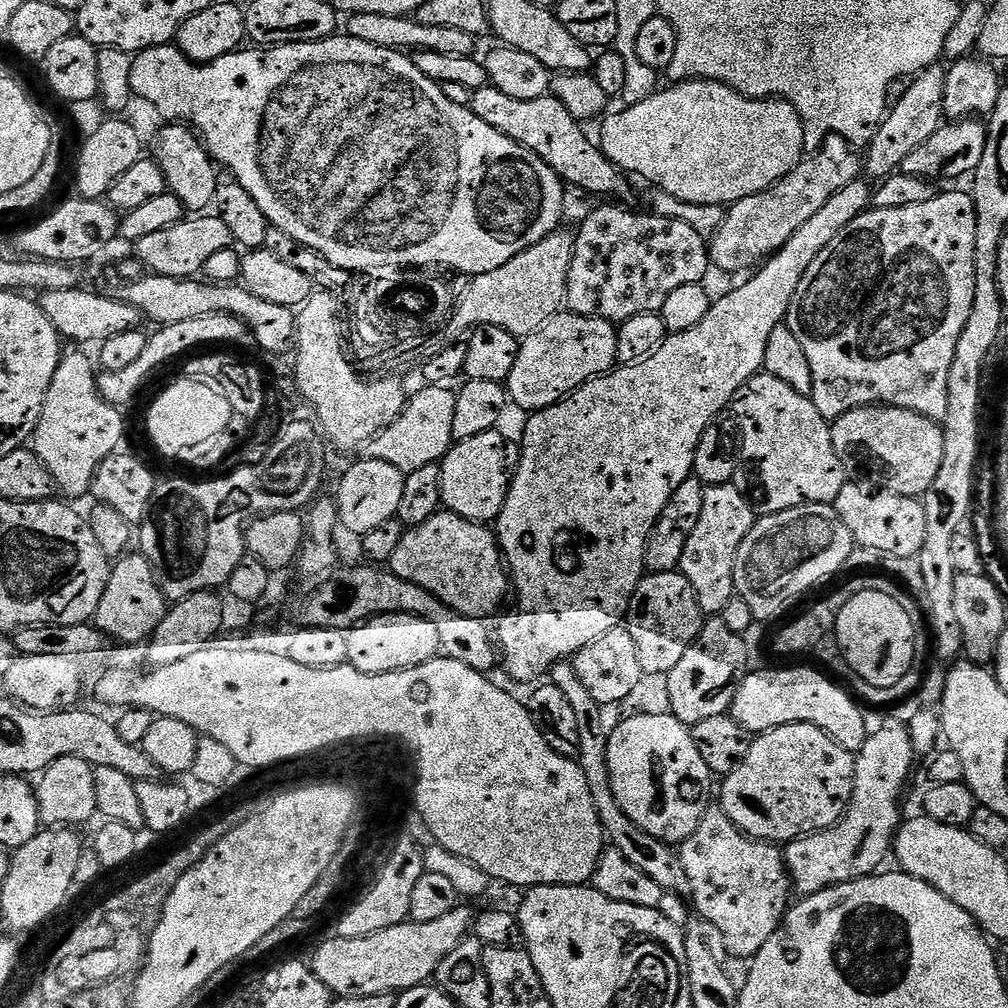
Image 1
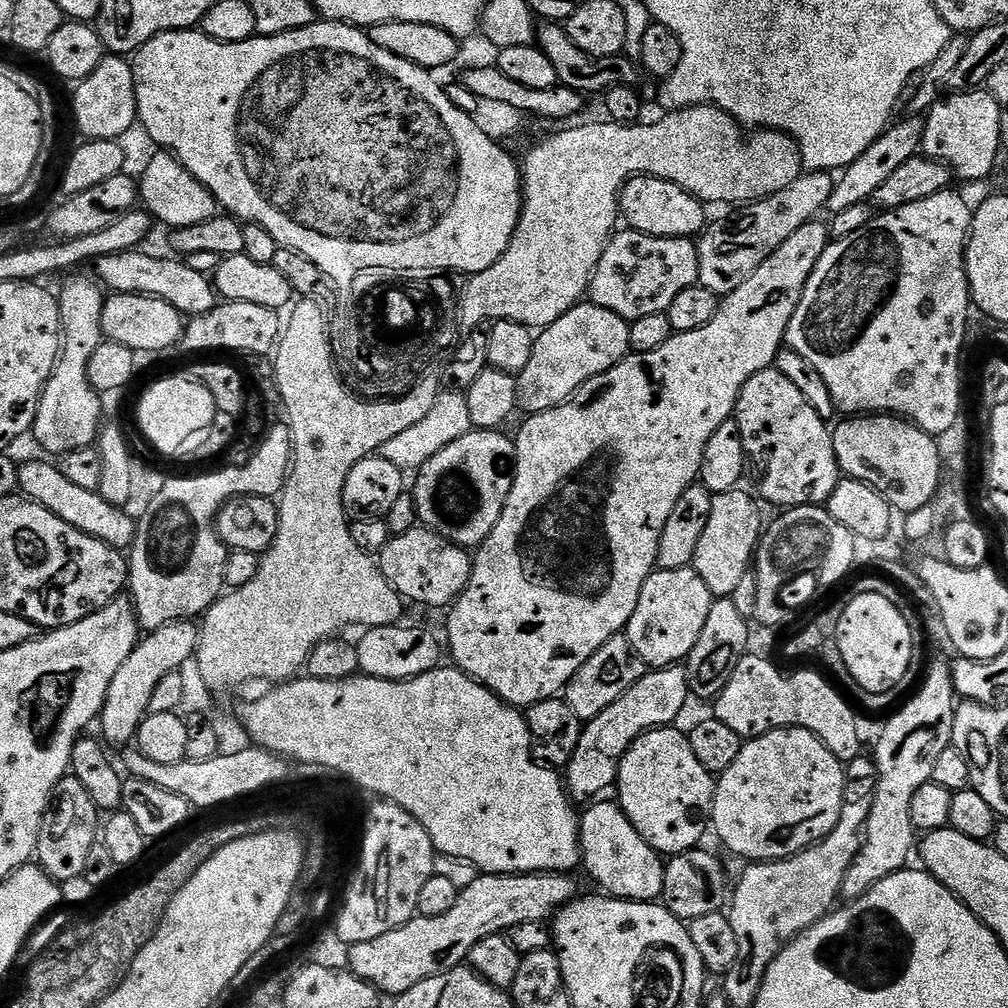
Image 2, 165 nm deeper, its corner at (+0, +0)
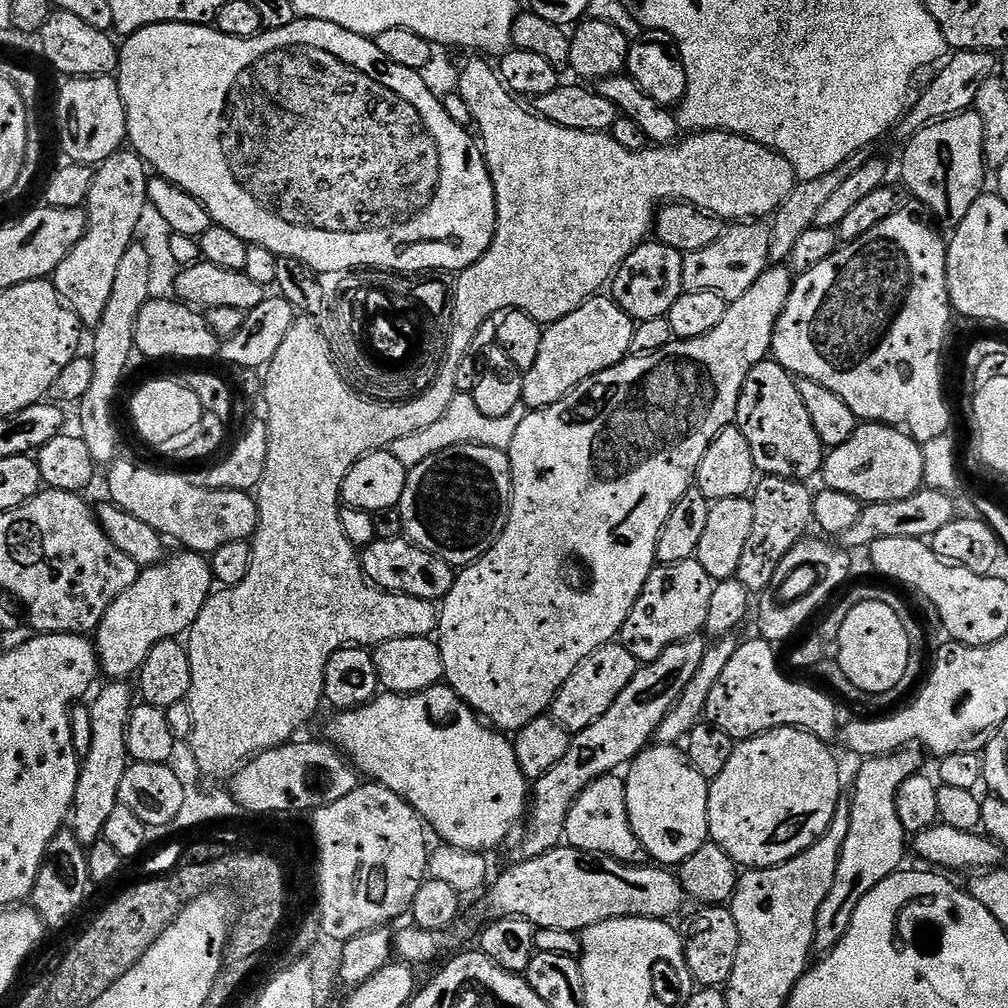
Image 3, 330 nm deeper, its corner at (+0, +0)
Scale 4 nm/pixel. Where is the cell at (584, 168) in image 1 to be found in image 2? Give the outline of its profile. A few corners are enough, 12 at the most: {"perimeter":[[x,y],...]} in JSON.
{"perimeter":[[630,176],[620,191],[629,229],[696,238],[705,205],[657,176]]}

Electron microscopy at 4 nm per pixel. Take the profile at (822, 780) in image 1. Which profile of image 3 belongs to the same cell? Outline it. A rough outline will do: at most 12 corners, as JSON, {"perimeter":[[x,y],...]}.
{"perimeter":[[803,728],[741,740],[708,786],[708,835],[769,868],[826,834],[842,795]]}

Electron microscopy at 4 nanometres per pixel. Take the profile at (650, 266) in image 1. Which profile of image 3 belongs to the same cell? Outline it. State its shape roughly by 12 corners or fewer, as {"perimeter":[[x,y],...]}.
{"perimeter":[[645,242],[618,266],[611,299],[633,322],[667,316],[685,253]]}

